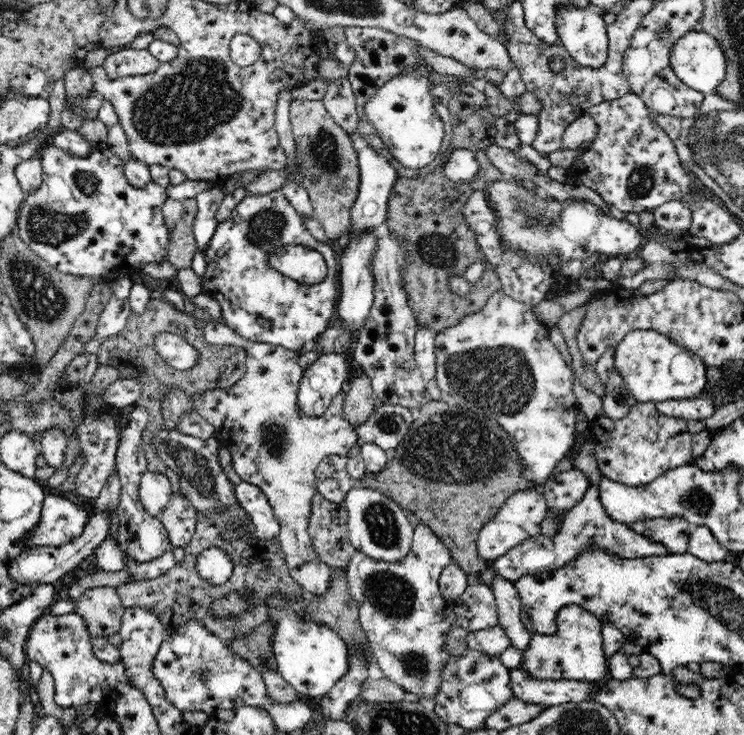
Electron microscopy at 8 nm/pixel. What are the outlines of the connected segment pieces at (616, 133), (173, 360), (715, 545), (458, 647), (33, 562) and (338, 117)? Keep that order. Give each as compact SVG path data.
M628 93L591 106L587 112L598 124L592 145L573 162L569 176L598 192L605 202L622 212L652 211L664 202L681 200L690 192L690 176L672 139L652 119L650 108L640 95Z
M171 333L160 334L154 346L158 354L175 369L188 370L196 364L199 357L199 352L191 343L181 341Z
M704 525L692 527L687 551L706 562L725 561L728 556L727 548L718 543L714 534Z
M420 524L415 527L410 552L404 558L396 562L375 561L357 551L345 572L371 653L385 677L408 691L414 700L433 701L443 666L467 649L467 630L459 626L453 601L444 598L439 587L439 576L452 562L449 548L431 528Z
M92 508L81 536L74 538L70 543L62 544L62 546L36 546L24 549L7 565L9 577L20 584L55 585L62 576L76 568L79 562L96 552L98 546L109 536L110 524L112 524L112 517L106 511Z
M347 76L326 80L326 94L322 98L324 106L338 126L347 133L353 133L359 125L357 100Z

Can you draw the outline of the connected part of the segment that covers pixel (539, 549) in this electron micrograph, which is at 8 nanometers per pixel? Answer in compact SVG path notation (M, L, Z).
M594 483L589 487L578 504L565 512L560 532L549 538L539 535L511 548L506 554L495 558L489 565L485 565L474 580L481 585L489 585L499 576L504 580L515 583L520 578L532 574L546 573L566 566L568 562L574 562L580 556L580 550L610 550L618 558L632 559L649 556L664 556L670 554L670 550L662 544L652 541L648 537L637 534L625 524L616 522L603 509L599 499L599 490Z

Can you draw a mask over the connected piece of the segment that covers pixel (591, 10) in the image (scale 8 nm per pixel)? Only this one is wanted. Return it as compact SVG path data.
M595 6L559 8L555 18L557 35L579 65L600 68L608 60L608 35L603 15Z

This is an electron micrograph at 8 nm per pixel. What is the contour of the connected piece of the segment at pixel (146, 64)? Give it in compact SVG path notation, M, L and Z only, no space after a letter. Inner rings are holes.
M129 46L107 56L102 65L110 79L156 72L160 66L160 61L153 57L149 49L138 50Z

